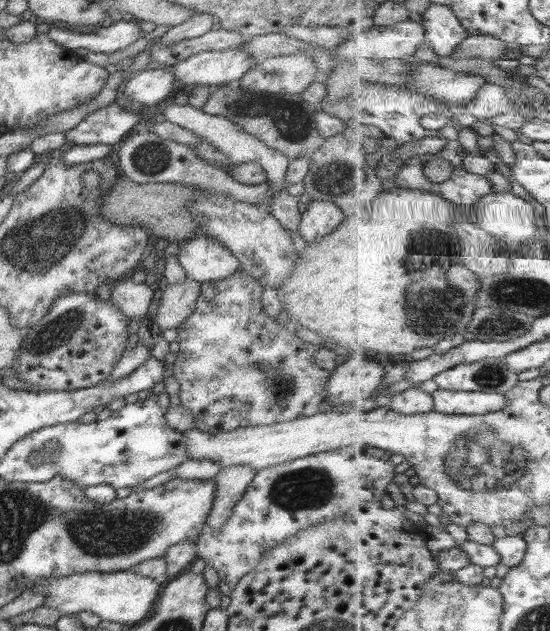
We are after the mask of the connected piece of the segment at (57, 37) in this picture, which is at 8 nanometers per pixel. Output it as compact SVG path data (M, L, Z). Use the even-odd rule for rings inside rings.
M124 20L107 22L90 33L69 31L55 25L51 25L44 33L62 48L72 51L86 49L87 52L106 54L122 50L144 34L133 22Z

